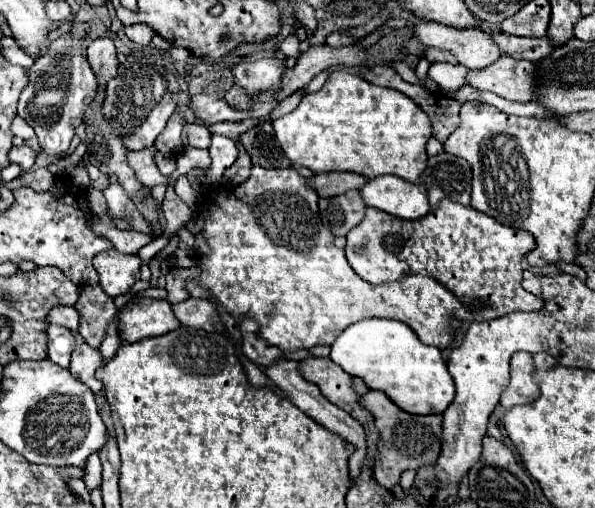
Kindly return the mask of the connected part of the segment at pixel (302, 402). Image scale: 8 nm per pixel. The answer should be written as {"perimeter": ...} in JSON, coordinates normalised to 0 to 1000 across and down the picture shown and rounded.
{"perimeter":[[[471,707],[471,711],[461,711],[457,719],[450,719],[447,722],[447,738],[461,750],[461,758],[464,762],[471,762],[481,778],[484,778],[484,785],[491,789],[491,793],[497,793],[518,821],[524,821],[531,833],[538,833],[541,841],[548,841],[548,844],[558,844],[561,852],[568,852],[575,864],[582,864],[585,872],[592,872],[592,876],[598,876],[598,888],[592,892],[592,900],[588,900],[588,939],[592,939],[592,947],[605,935],[605,915],[612,911],[612,904],[615,904],[615,856],[612,856],[612,841],[598,829],[598,825],[592,825],[582,809],[575,809],[571,801],[565,801],[565,797],[558,797],[551,785],[545,785],[545,778],[538,774],[538,766],[528,758],[528,754],[518,754],[511,742],[504,742],[504,734],[501,734],[501,715],[497,711],[481,711],[481,707]]]}

